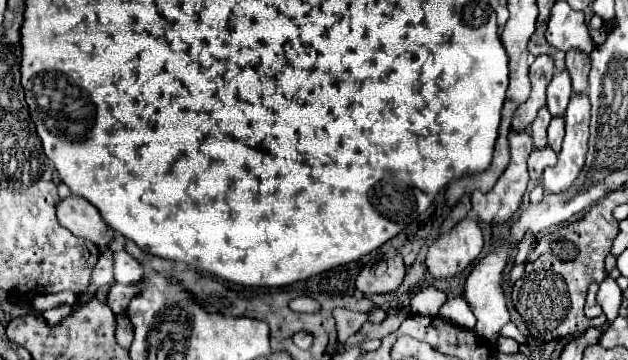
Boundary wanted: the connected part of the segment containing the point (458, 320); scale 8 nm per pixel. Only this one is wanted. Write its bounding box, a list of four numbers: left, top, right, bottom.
[440,297,476,329]

